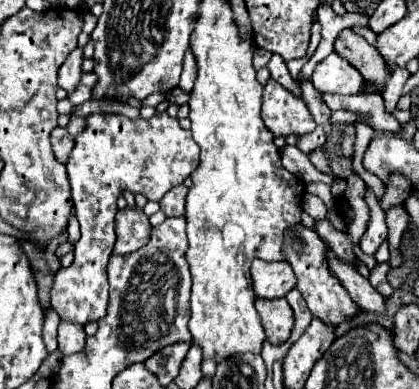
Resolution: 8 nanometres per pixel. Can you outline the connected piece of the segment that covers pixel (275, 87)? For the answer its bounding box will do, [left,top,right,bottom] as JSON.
[261,79,317,137]

